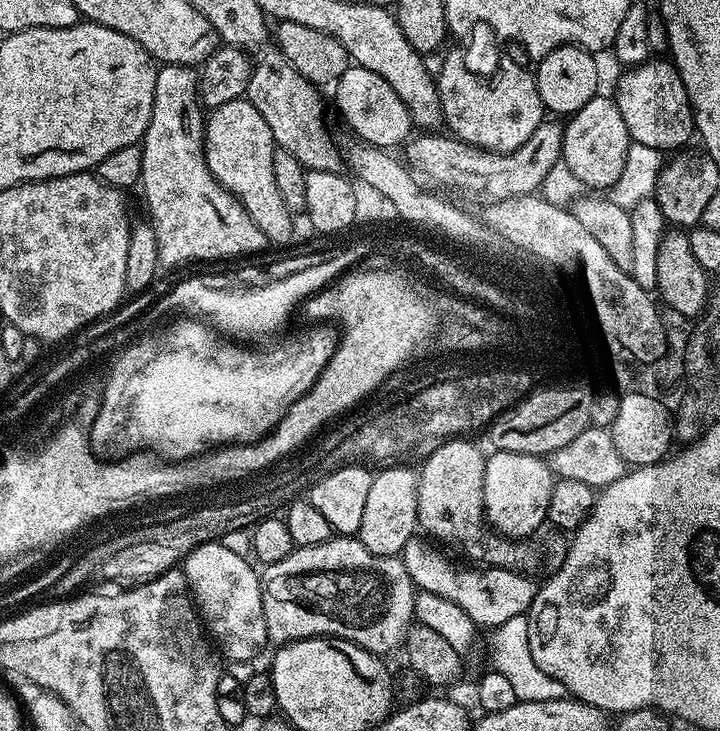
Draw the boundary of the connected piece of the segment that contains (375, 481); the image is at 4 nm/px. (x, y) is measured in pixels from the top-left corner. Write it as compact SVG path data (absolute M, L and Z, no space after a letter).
M397 466L385 468L373 475L358 538L374 554L400 556L404 550L404 543L413 539L414 529L417 527L415 507L418 476L415 471L411 472L412 470L408 466Z

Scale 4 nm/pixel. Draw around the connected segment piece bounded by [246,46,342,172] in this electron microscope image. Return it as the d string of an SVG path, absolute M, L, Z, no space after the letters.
M269 46L265 52L254 56L252 73L246 98L266 118L266 126L270 126L270 134L276 140L277 148L290 150L298 162L306 170L326 170L340 172L342 168L342 152L328 133L324 125L324 104L320 101L321 89L312 84L294 66L290 66L288 59L275 47Z

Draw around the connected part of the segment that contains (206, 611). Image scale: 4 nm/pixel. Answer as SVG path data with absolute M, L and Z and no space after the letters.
M220 542L198 545L182 561L182 571L188 580L188 590L192 594L197 613L211 639L218 645L225 661L257 659L256 655L269 643L266 630L266 614L262 610L262 590L260 589L261 573L255 572L243 556L226 550Z

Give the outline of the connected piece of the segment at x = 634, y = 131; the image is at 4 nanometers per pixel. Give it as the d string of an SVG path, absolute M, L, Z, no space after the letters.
M649 58L621 72L614 99L632 142L652 146L663 154L667 148L683 149L694 136L694 113L675 64L664 58Z

